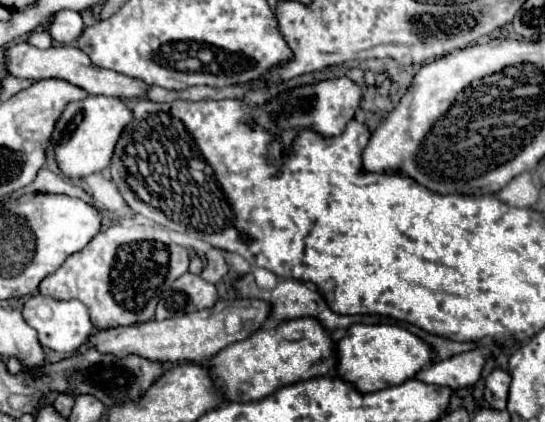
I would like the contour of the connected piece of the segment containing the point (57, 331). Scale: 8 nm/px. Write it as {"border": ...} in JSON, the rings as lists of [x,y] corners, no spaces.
{"border":[[[41,293],[29,297],[23,305],[23,317],[25,321],[39,333],[39,343],[47,349],[53,351],[61,351],[61,353],[71,353],[77,351],[85,339],[91,335],[93,325],[87,313],[87,307],[77,301],[77,299],[69,299],[69,301],[57,301],[53,297],[45,297]]]}

